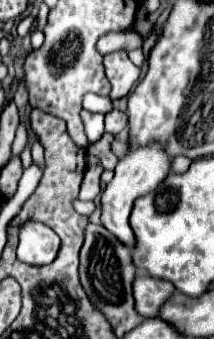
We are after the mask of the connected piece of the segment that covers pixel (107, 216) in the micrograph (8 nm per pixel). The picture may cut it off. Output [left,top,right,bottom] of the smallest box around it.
[101,141,171,247]

